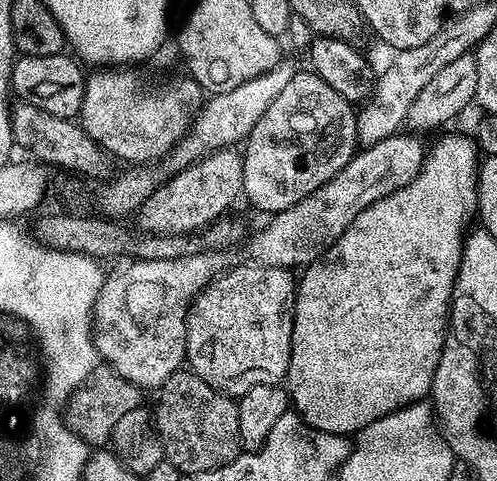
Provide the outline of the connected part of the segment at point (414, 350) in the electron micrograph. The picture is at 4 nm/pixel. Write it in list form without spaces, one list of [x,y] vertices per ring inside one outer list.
[[[446,134],[438,138],[426,152],[426,159],[418,169],[418,174],[404,188],[376,200],[322,253],[322,257],[311,262],[301,271],[296,282],[294,296],[294,323],[292,324],[292,342],[288,372],[284,379],[284,389],[290,396],[293,413],[302,421],[320,432],[332,432],[347,436],[357,435],[367,429],[373,422],[388,416],[394,410],[421,402],[430,394],[430,385],[434,383],[436,364],[440,360],[440,352],[444,348],[446,327],[450,317],[450,297],[454,291],[454,281],[462,259],[464,235],[471,229],[478,208],[478,167],[480,151],[473,137],[465,138],[462,134]]]

